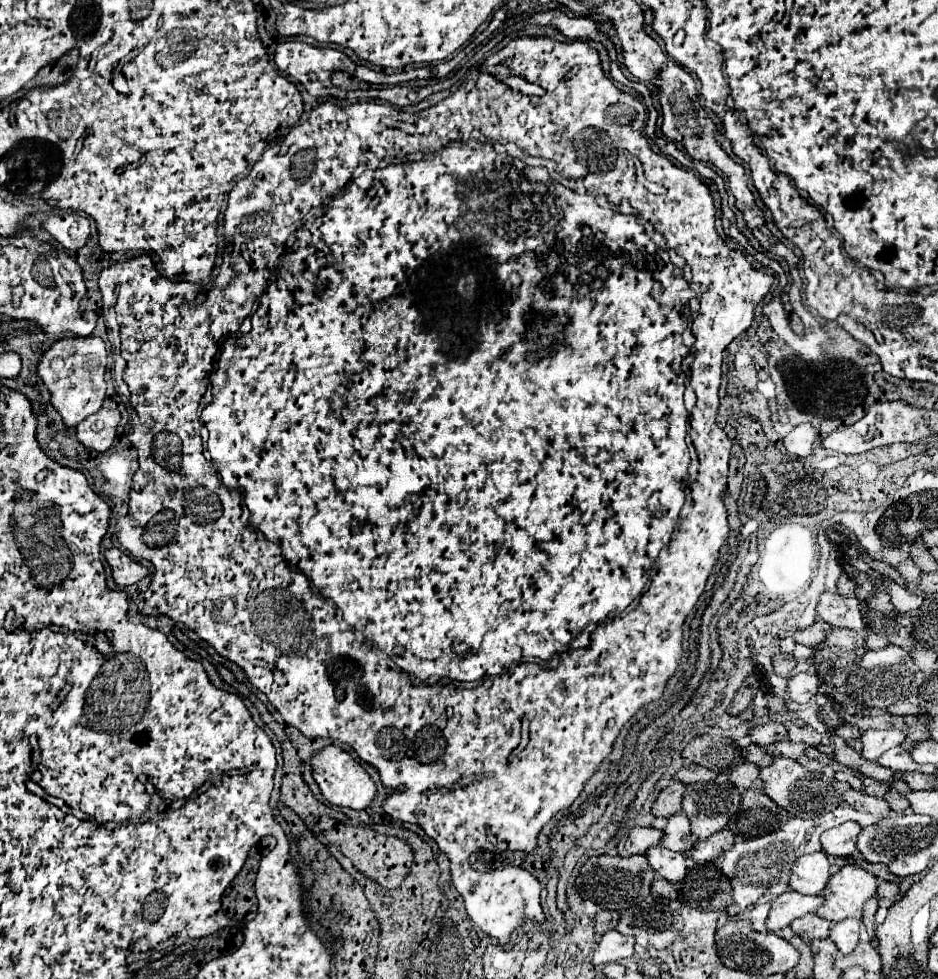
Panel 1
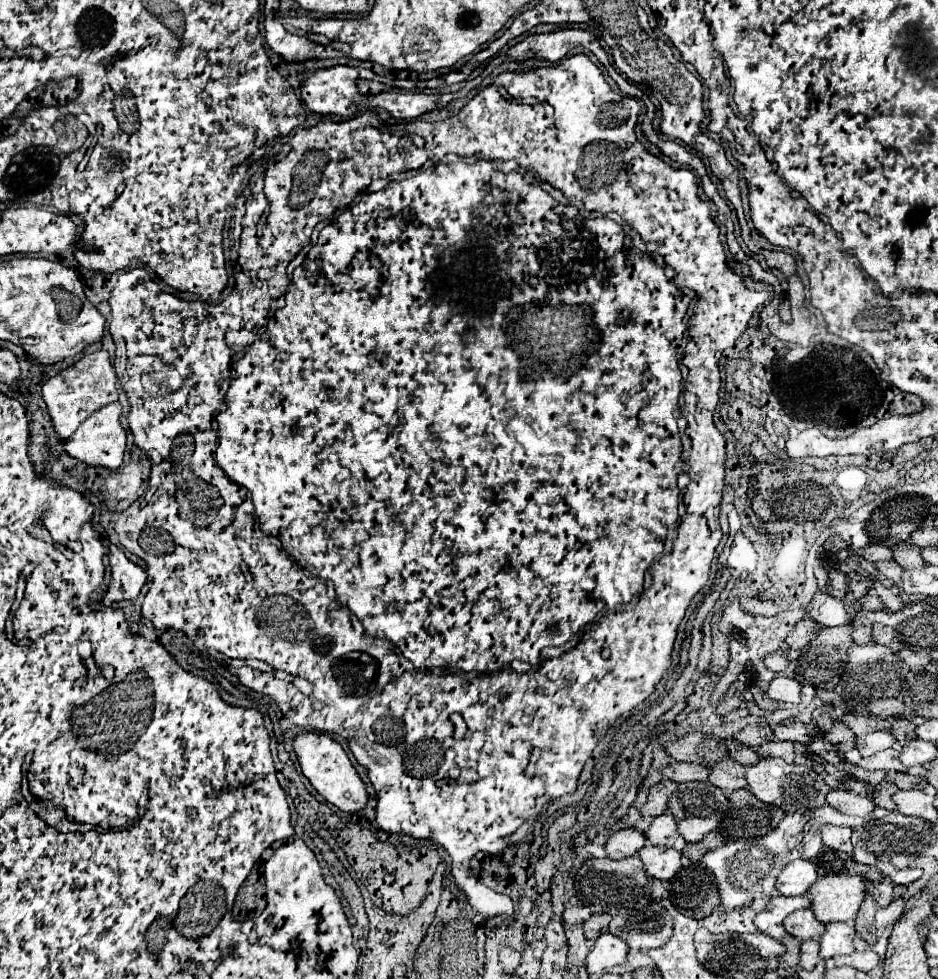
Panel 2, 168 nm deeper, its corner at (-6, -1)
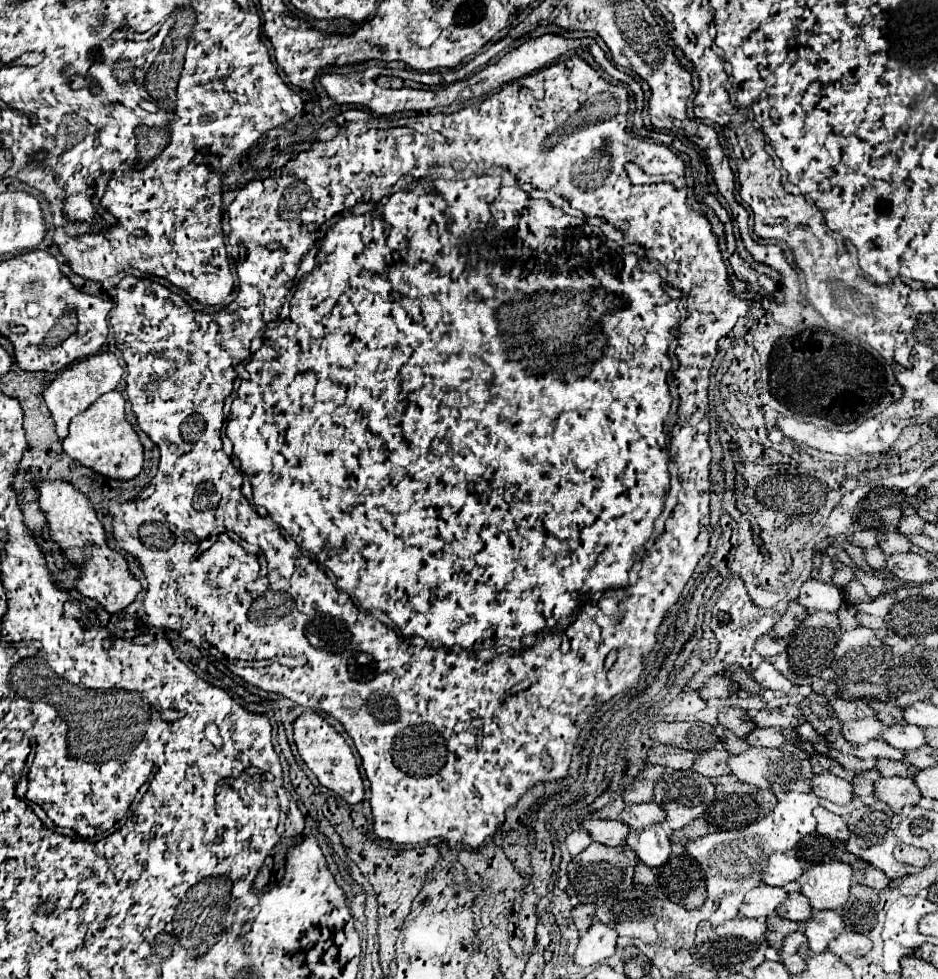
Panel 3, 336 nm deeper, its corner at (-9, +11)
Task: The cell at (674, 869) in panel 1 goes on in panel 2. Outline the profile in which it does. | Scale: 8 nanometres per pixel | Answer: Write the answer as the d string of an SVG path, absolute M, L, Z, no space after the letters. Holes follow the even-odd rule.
M646 844L638 852L646 874L658 880L670 880L680 868L680 852L666 846L652 846Z

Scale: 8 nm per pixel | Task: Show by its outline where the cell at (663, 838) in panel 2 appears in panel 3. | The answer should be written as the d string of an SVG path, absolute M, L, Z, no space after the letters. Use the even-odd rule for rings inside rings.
M645 802L645 804L627 806L619 818L625 824L629 824L633 830L641 830L641 828L647 828L651 824L663 824L665 812L663 812L663 808L659 808L659 804Z

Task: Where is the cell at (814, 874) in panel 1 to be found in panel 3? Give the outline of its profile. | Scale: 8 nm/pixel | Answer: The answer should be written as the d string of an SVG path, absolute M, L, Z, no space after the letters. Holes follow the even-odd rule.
M773 852L769 856L767 872L763 872L763 882L769 886L785 886L803 874L803 866L797 856L785 852Z

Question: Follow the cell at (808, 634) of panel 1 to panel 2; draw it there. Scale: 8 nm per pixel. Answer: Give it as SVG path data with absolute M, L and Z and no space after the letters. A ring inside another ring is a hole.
M802 618L800 622L796 622L796 628L786 636L788 648L802 650L812 640L812 636L818 632L818 628L820 624L816 624L812 618Z

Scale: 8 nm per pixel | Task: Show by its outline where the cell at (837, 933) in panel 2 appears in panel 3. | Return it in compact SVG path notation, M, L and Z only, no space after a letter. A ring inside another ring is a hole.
M823 910L817 914L813 912L811 920L805 922L805 926L805 936L809 938L809 948L813 954L823 952L825 946L845 930L845 922L835 910Z

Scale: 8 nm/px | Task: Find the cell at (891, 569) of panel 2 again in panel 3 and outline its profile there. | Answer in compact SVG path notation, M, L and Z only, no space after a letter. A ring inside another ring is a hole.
M879 546L865 550L865 554L867 554L869 566L873 566L875 570L887 570L887 554L883 554Z

